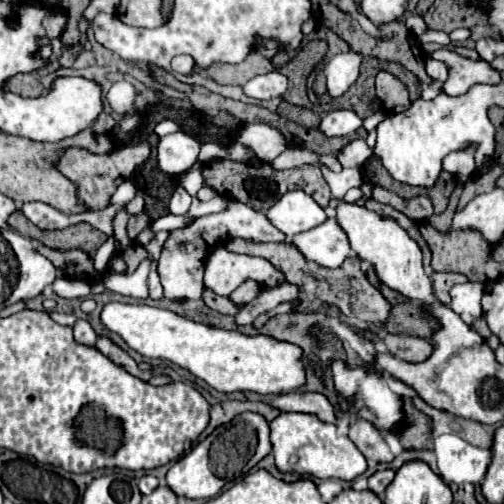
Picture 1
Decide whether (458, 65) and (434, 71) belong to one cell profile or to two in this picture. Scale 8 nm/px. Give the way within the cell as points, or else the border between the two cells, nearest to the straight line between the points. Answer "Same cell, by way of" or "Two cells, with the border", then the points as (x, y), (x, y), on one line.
Two cells, with the border (428, 56), (432, 59), (444, 62), (449, 67), (448, 78)

